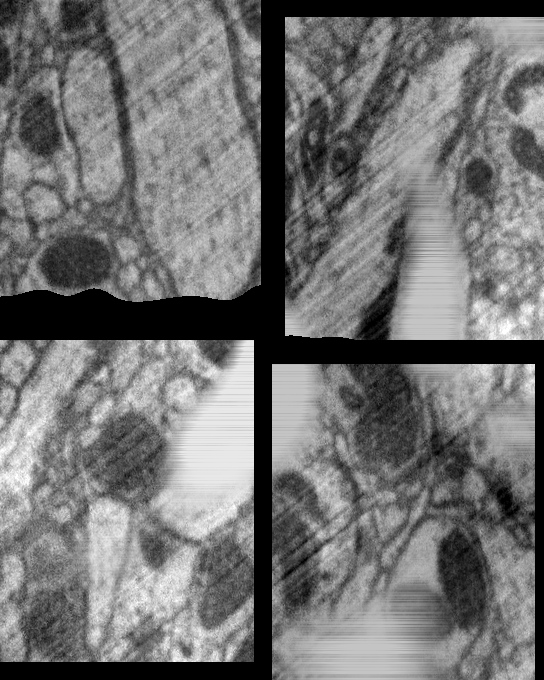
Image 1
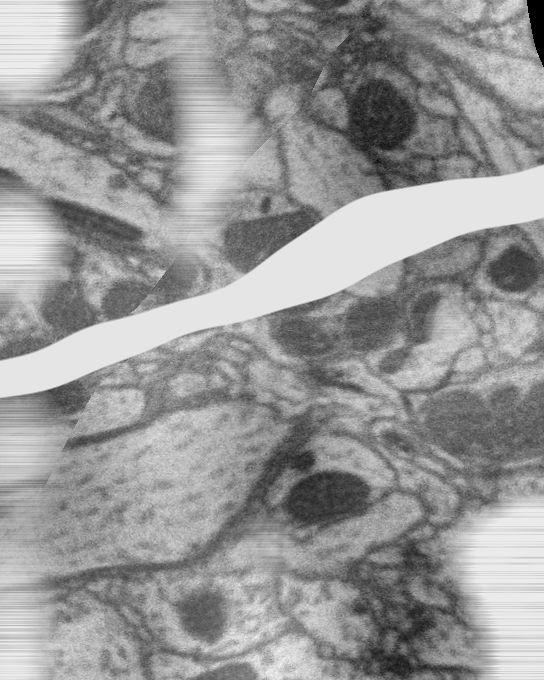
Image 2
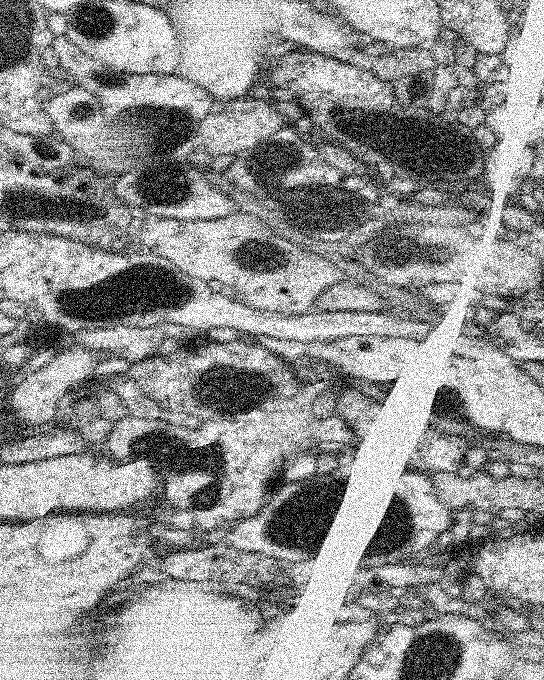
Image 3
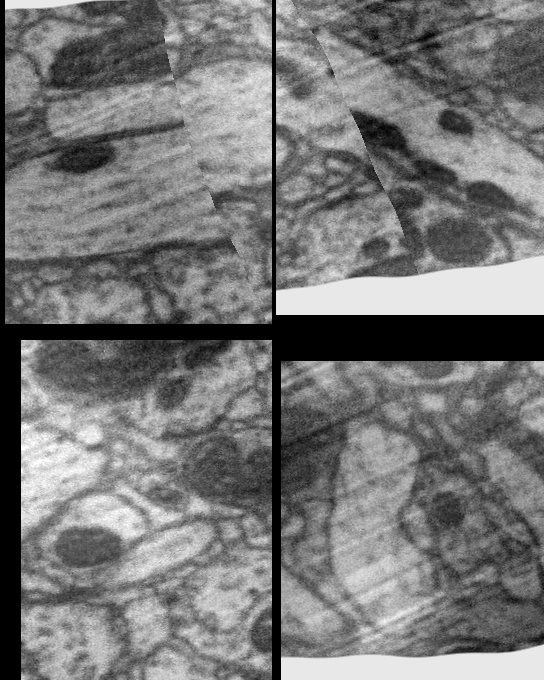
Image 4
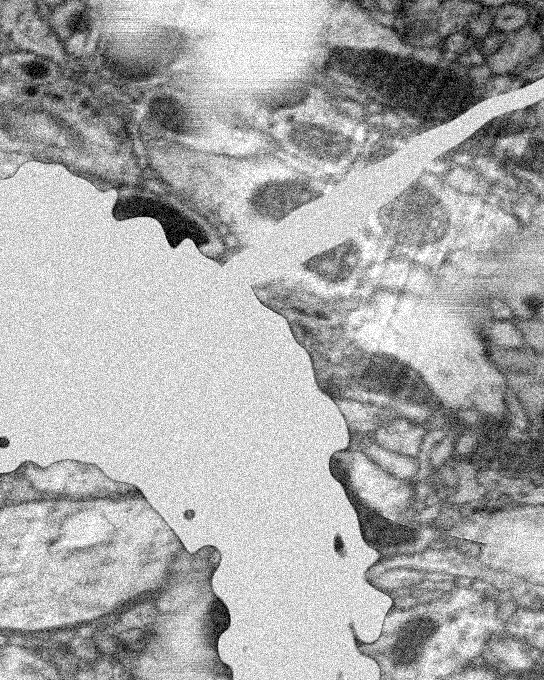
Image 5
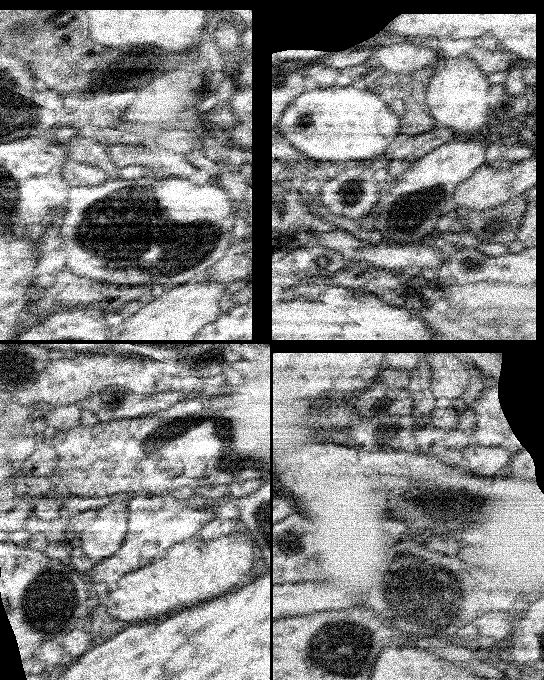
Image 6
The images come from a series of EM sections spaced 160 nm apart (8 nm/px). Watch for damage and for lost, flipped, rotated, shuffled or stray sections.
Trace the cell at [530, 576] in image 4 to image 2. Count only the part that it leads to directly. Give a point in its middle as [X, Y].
[457, 171]

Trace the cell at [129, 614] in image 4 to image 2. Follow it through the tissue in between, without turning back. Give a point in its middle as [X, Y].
[426, 594]

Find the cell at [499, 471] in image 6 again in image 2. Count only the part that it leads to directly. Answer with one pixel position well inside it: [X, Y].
[467, 5]

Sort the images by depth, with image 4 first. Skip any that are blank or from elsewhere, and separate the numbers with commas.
4, 2, 1, 6, 5, 3

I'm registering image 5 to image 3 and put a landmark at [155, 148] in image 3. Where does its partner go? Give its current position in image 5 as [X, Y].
[148, 69]

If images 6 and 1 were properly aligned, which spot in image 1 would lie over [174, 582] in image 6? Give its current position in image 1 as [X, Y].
[101, 139]

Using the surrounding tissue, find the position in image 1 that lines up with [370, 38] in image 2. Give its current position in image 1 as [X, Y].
[39, 457]

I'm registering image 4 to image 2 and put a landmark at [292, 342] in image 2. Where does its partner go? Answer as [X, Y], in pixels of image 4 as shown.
[65, 376]

